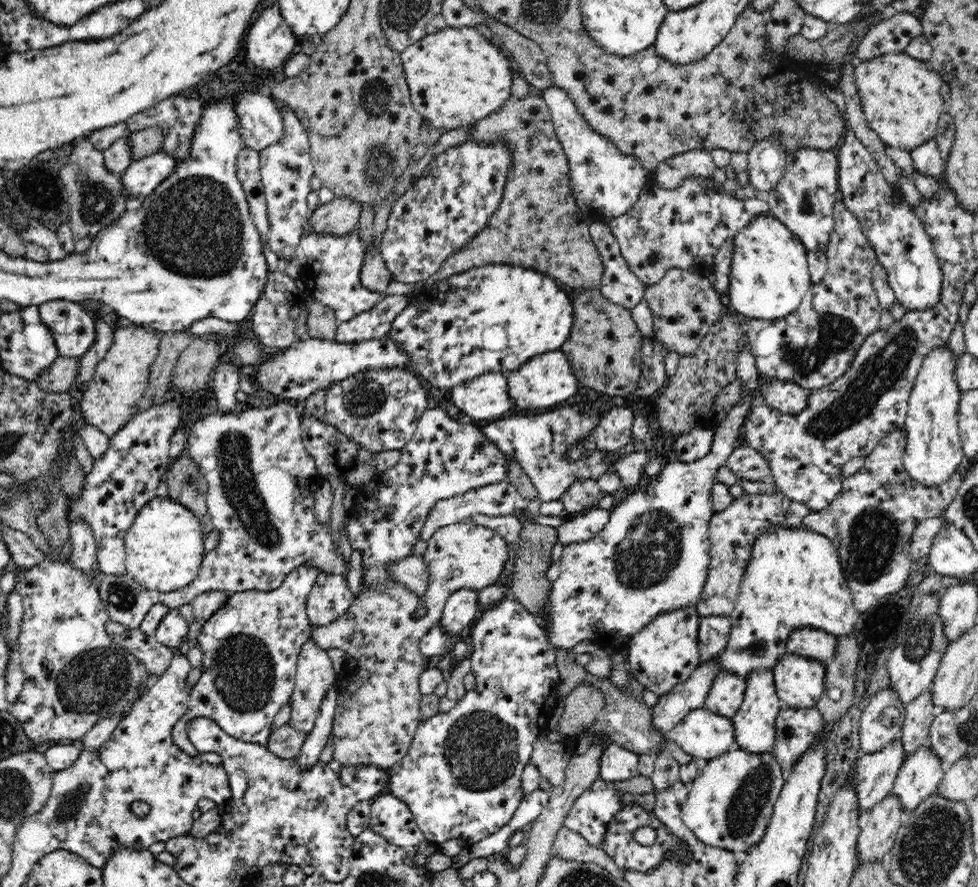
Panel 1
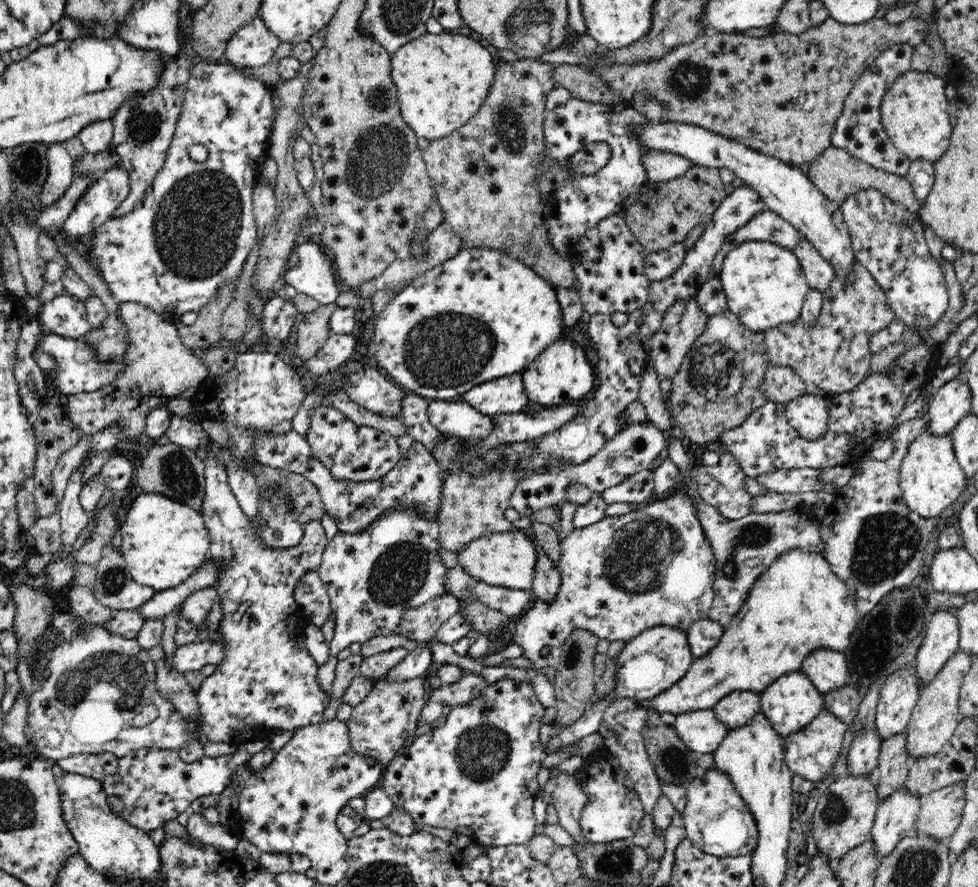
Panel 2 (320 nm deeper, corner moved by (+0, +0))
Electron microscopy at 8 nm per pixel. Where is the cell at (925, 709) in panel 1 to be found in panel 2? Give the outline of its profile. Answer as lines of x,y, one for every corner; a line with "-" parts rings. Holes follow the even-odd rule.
897,734
883,741
878,756
878,800
885,799
897,790
904,789
908,778
910,762
906,753
906,735

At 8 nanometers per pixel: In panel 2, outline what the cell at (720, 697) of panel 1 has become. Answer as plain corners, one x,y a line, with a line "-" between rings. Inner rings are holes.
750,691
731,692
713,709
717,719
728,725
730,730
742,728
761,712
760,695

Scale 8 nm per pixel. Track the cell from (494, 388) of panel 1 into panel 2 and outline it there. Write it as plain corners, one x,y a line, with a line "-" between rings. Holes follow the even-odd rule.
520,374
476,385
461,400
490,418
503,413
523,412
529,404

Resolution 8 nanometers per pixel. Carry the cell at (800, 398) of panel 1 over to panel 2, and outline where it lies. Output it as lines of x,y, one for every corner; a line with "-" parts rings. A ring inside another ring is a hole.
806,393
786,403
786,417
801,438
822,440
828,434
829,399

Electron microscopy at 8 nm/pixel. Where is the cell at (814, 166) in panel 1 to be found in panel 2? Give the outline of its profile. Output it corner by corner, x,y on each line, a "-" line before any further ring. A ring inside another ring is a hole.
802,238
801,243
793,252
801,264
808,286
818,289
823,294
834,280
835,272
832,265
812,246
812,243

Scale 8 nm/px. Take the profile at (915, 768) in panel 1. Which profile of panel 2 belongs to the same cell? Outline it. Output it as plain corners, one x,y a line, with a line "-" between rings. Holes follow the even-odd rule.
906,789
897,790
879,801
870,832
874,855
879,860
888,858
896,845
913,833
920,804
921,798
910,795

